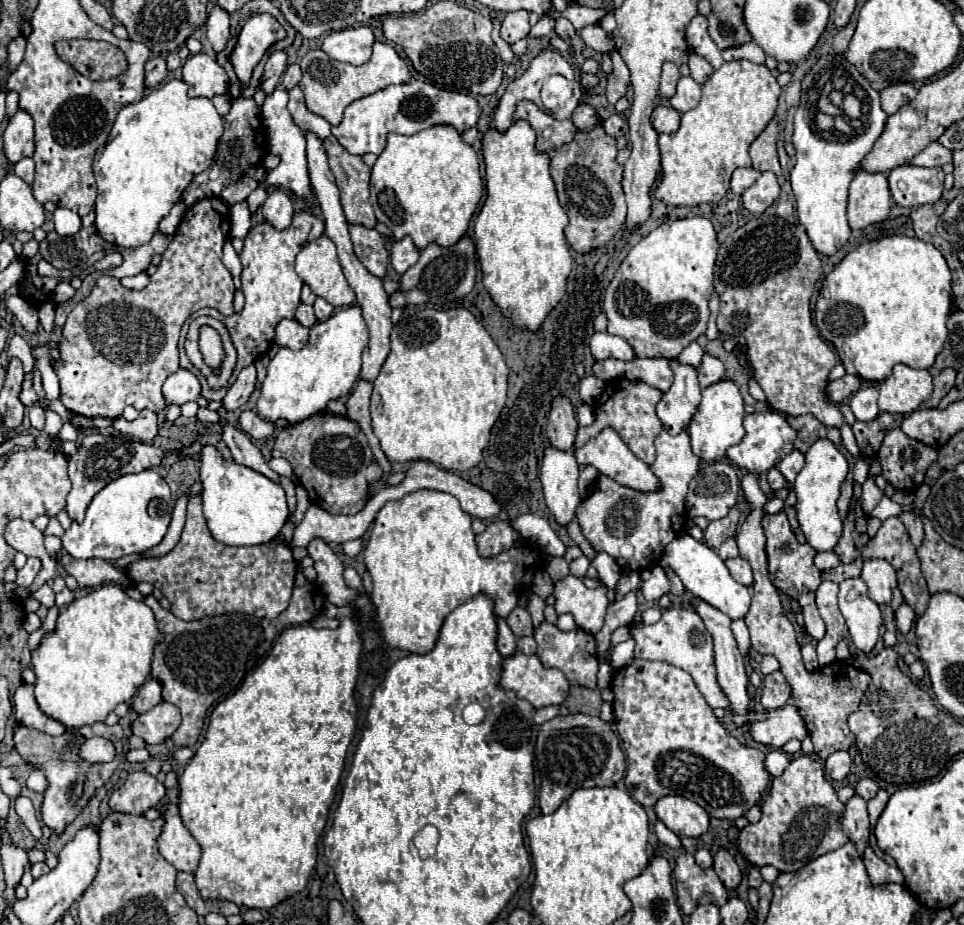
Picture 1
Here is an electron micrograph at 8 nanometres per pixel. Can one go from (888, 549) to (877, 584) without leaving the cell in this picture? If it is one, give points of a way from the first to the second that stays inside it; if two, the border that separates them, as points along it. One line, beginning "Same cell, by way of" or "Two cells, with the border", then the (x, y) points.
Two cells, with the border (863, 561), (879, 558), (886, 560), (886, 562), (889, 562), (896, 571), (897, 589)

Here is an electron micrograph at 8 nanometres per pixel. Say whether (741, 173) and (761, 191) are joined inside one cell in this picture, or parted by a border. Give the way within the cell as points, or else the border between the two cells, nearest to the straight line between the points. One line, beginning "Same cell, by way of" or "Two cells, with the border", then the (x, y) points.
Two cells, with the border (739, 199), (741, 195), (748, 188), (750, 188), (750, 186), (754, 185), (754, 182), (758, 181), (758, 178), (761, 176), (761, 173)

